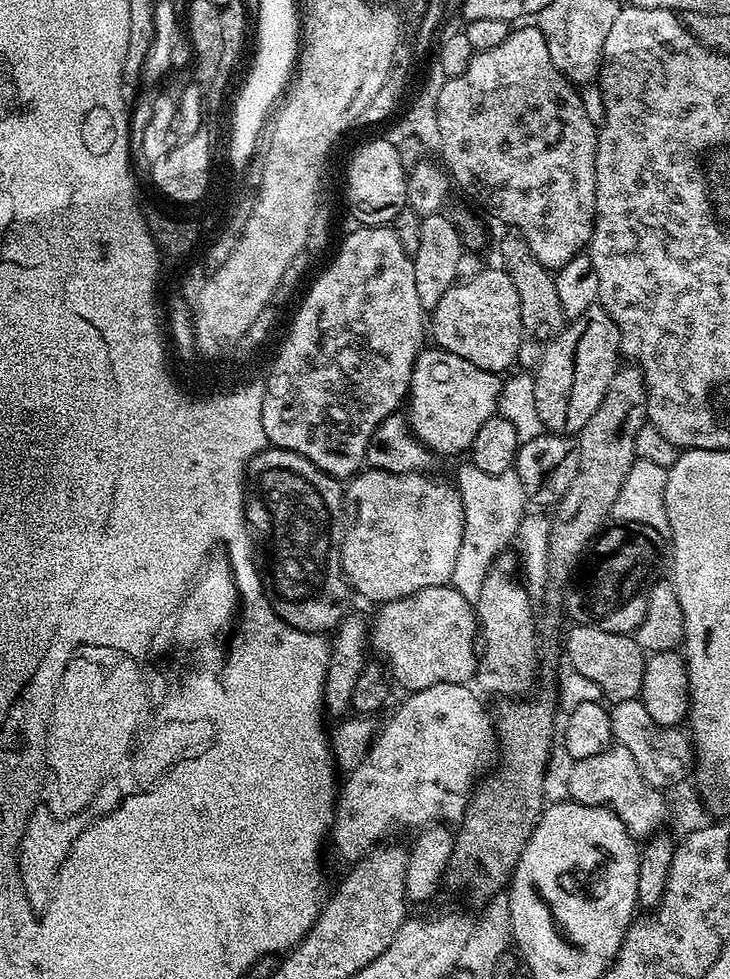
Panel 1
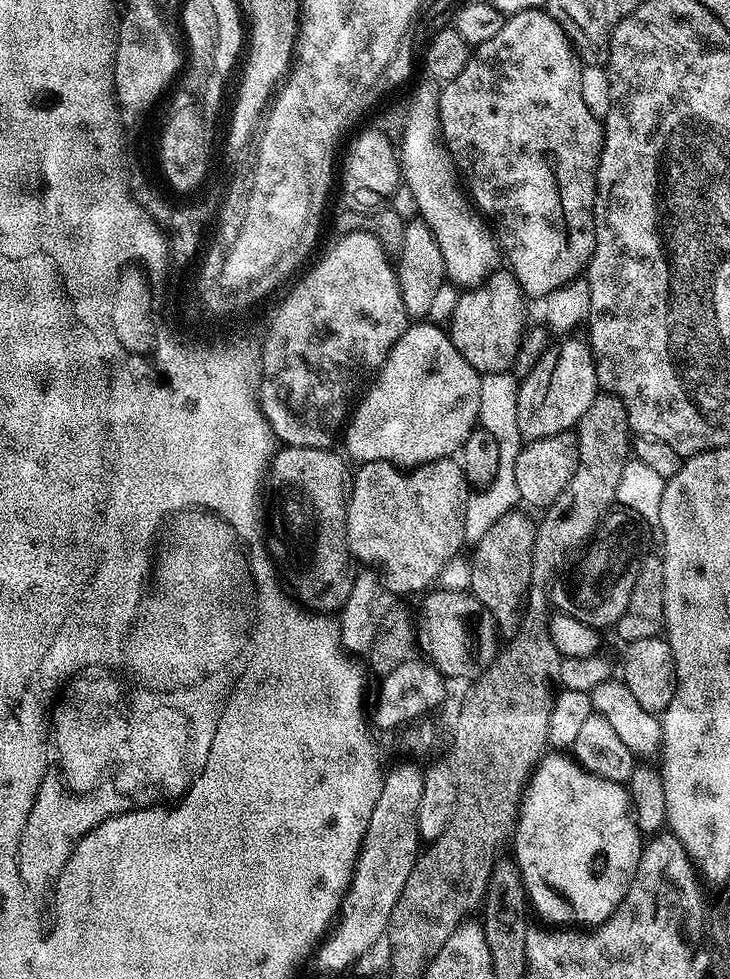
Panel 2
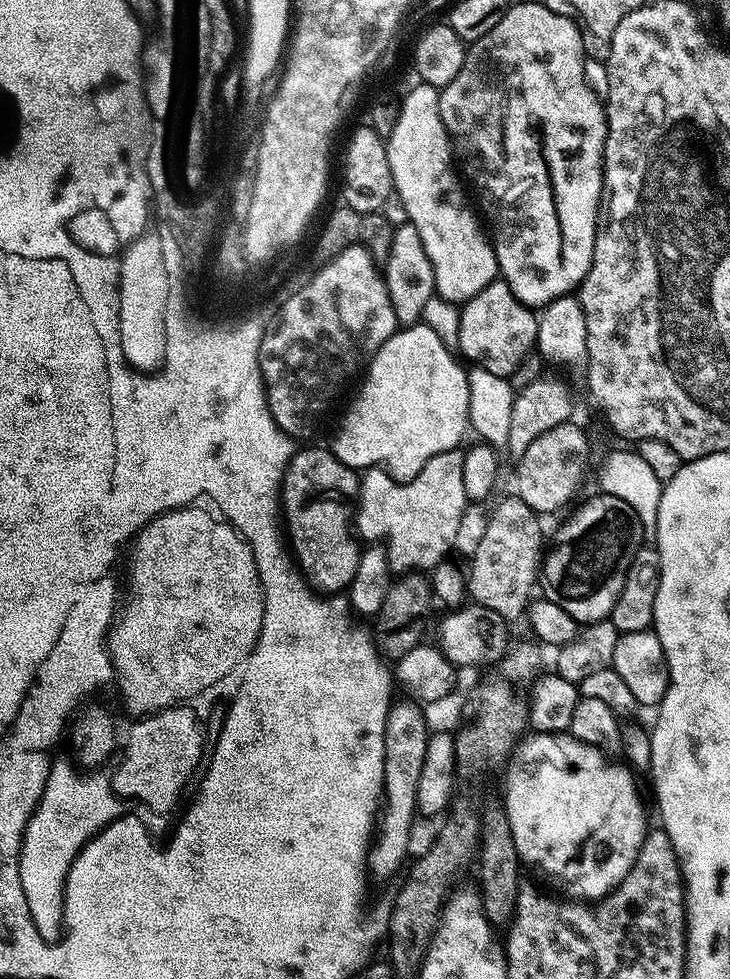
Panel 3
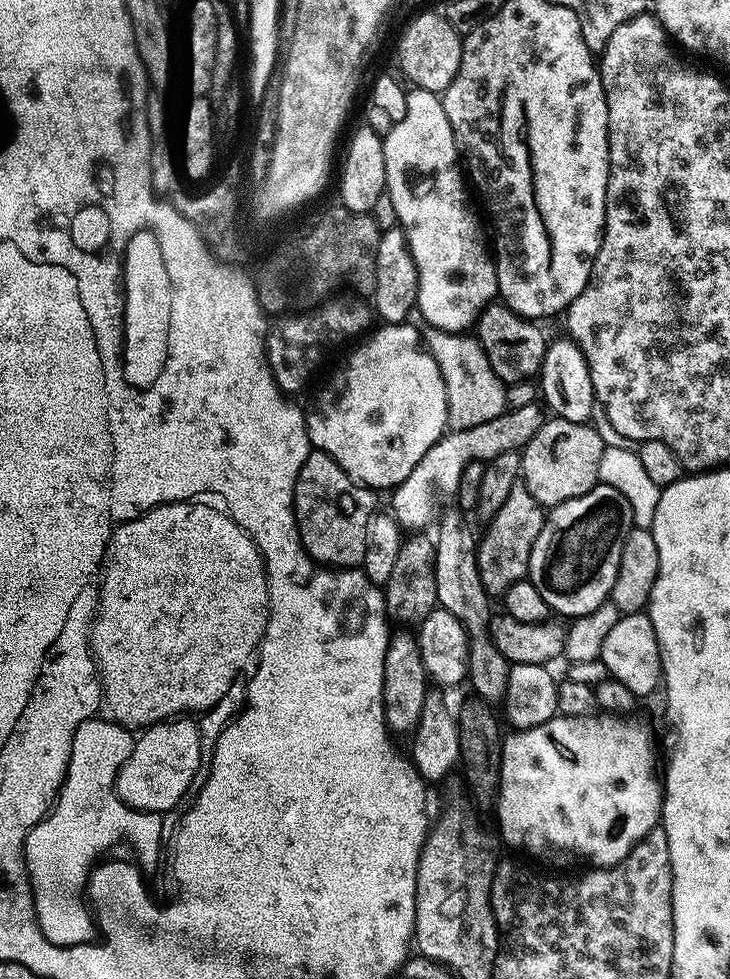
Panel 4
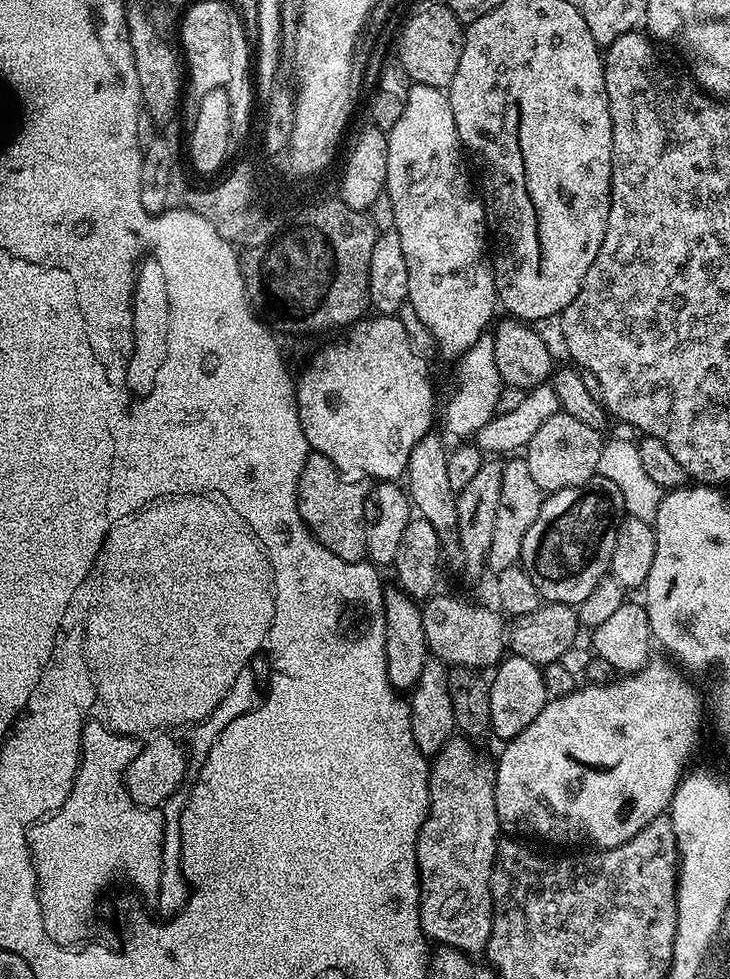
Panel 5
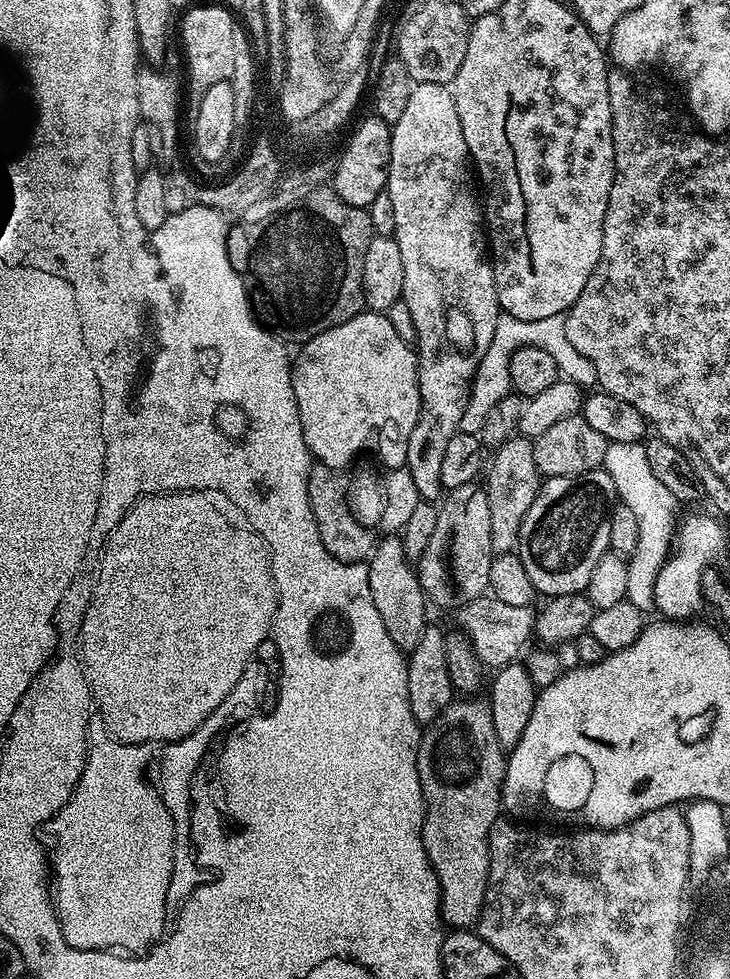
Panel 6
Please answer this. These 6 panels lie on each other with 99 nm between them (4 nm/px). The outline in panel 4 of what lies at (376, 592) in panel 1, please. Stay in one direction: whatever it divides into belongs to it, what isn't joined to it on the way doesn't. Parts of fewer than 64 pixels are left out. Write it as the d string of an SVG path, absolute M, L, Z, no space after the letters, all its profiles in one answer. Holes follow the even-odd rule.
M533 402L530 405L509 407L498 418L490 418L490 422L482 422L482 426L470 426L469 428L454 428L445 431L444 437L426 454L422 454L422 462L410 470L410 478L402 482L391 493L391 515L396 517L401 529L416 528L412 530L424 530L428 523L435 521L436 503L440 500L440 492L454 494L458 490L458 482L462 482L462 470L470 466L475 460L489 461L498 458L503 452L514 452L523 449L524 445L534 438L534 434L540 429L546 419L545 413L540 413L541 405Z

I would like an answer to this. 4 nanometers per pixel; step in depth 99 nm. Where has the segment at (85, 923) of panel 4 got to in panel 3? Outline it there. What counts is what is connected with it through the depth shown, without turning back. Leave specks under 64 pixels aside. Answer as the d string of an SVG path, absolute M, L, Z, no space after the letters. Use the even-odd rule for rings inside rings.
M56 759L51 761L48 768L48 780L42 790L41 800L37 802L36 809L24 825L24 841L20 843L20 877L22 878L22 894L26 894L26 906L30 910L33 926L38 930L40 937L46 942L56 942L65 935L64 927L64 899L60 897L60 884L64 884L64 868L68 868L68 860L72 860L72 852L104 824L104 820L112 820L116 816L116 802L108 792L107 784L100 777L90 782L93 792L85 792L87 785L81 778L75 776L72 768L65 763L59 764Z

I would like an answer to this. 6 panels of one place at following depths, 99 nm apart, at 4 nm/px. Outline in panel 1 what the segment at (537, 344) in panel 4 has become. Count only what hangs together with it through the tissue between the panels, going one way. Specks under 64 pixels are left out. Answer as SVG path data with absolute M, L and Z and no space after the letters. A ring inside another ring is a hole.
M500 266L481 267L480 272L468 279L457 279L446 294L442 294L442 302L430 312L430 336L434 339L435 347L446 350L450 354L458 354L458 358L466 358L466 362L474 362L476 368L487 372L504 374L508 367L517 363L519 343L522 341L522 315L519 309L519 296L506 274Z

